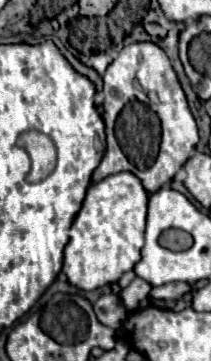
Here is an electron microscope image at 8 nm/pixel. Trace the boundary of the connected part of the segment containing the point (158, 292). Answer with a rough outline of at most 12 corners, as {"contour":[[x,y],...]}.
{"contour":[[186,282],[154,286],[150,298],[176,300],[190,292]]}

